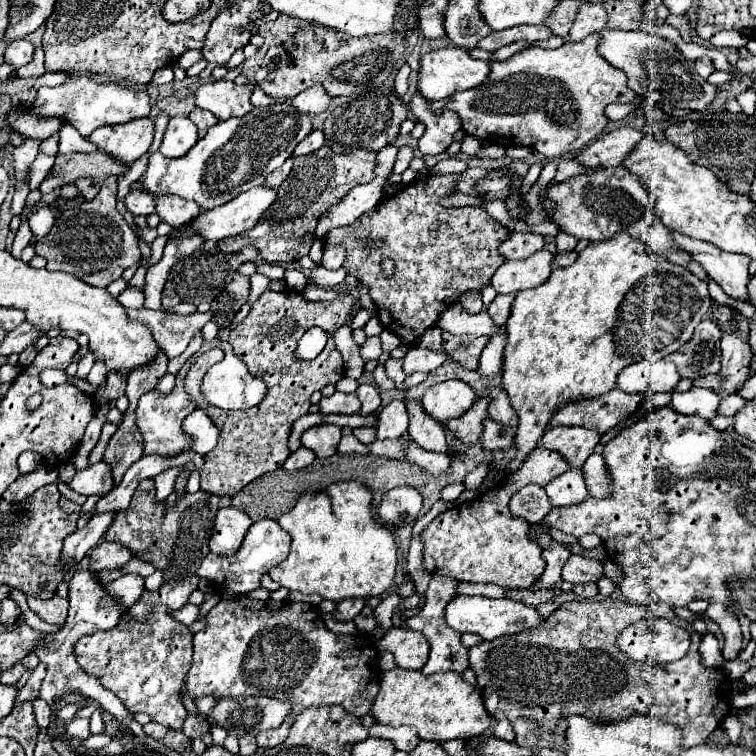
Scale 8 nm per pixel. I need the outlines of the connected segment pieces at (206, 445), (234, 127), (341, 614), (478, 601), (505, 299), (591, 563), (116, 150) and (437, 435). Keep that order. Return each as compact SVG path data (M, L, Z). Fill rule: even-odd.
M196 408L192 414L186 416L186 422L182 426L194 438L194 452L208 454L218 444L220 428L204 410Z
M290 102L270 108L254 108L242 118L218 122L182 158L166 158L160 150L148 160L144 176L138 180L142 190L153 194L180 194L194 200L200 210L226 204L240 192L262 186L266 176L280 168L294 152L296 144L310 134L310 116L294 110Z
M362 598L344 600L344 602L336 604L336 610L332 612L332 618L338 620L338 622L350 622L350 620L354 620L360 614L362 608L364 608L364 600Z
M456 596L454 600L448 602L446 606L446 622L458 632L472 632L482 636L484 640L494 640L504 634L516 634L528 628L534 628L542 622L540 614L536 612L534 606L524 606L522 602L510 600L510 598L484 598L484 596Z
M498 294L492 302L490 302L490 306L488 306L488 314L490 314L490 318L498 324L498 326L504 326L506 324L506 320L508 320L508 316L510 316L510 306L512 306L512 302L514 302L514 296L516 294Z
M570 556L568 562L564 564L562 578L572 582L572 584L584 584L584 582L596 582L596 578L602 572L602 564L592 558L584 556Z
M140 118L134 122L118 126L102 126L90 134L90 142L98 146L100 152L112 156L120 164L136 162L148 152L154 138L154 122L150 118Z
M406 400L406 408L408 408L408 416L412 418L412 426L408 426L410 438L424 450L448 454L450 446L446 442L446 432L442 424L430 418L430 414L426 414L422 410L422 404L416 400Z

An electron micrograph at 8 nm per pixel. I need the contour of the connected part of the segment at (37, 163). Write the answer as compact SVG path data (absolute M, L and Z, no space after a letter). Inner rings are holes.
M38 154L38 158L30 166L32 168L32 176L29 180L30 190L39 189L42 181L46 178L46 174L48 174L48 170L50 170L50 166L52 166L52 156Z

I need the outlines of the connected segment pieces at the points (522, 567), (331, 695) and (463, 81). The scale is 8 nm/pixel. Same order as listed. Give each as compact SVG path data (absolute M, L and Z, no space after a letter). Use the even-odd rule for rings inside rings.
M534 448L522 466L516 472L510 472L500 484L482 492L470 502L438 514L420 536L424 542L426 570L430 574L444 574L460 582L494 582L504 588L532 586L546 568L546 562L542 558L542 548L526 538L530 528L528 522L508 512L508 500L522 486L546 486L552 478L568 472L570 468L570 462L562 458L562 454Z
M238 596L238 598L232 598L232 600L220 600L218 606L214 606L214 608L208 612L206 622L208 622L206 628L200 630L198 634L194 634L194 662L192 662L192 668L190 668L188 676L186 676L186 694L188 694L192 700L198 700L198 698L202 698L202 696L214 696L216 700L218 700L218 698L240 698L240 696L248 696L248 694L254 694L254 696L266 694L266 696L274 696L274 698L294 698L294 706L292 706L282 726L268 732L262 732L256 736L256 742L260 748L272 748L284 742L298 712L307 707L341 705L344 706L346 712L350 712L350 714L354 714L354 716L364 716L364 714L370 712L370 706L372 706L374 696L378 694L378 686L380 686L380 668L376 666L376 664L378 664L378 652L375 647L372 646L372 641L366 634L363 634L363 636L360 634L360 636L356 636L356 638L354 638L354 636L344 636L344 634L340 634L340 638L338 638L338 634L330 632L330 630L324 626L324 622L322 622L322 618L320 618L320 612L318 612L314 606L308 606L308 604L302 604L302 602L274 602L274 600L262 602L262 600L252 600L252 598L248 598L248 596ZM282 634L286 636L286 640L284 640L284 642L274 642L274 640L278 640Z
M440 48L422 56L418 90L422 90L422 94L426 94L426 98L430 100L442 100L448 98L450 94L480 86L488 78L488 74L490 74L490 62L470 58L464 48Z

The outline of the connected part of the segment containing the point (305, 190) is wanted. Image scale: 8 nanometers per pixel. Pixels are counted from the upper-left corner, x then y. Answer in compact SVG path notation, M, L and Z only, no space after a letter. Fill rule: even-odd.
M322 146L320 150L298 156L294 162L292 172L288 178L278 186L278 196L274 200L274 206L270 206L264 216L256 222L252 230L246 230L244 234L230 236L224 240L218 240L218 250L224 254L234 254L242 246L256 246L264 262L276 264L276 262L298 262L302 256L308 254L312 242L314 242L314 230L318 224L318 216L330 206L336 204L342 196L346 196L354 186L368 184L374 180L376 170L376 152L370 150L354 150L350 154L334 154L330 146Z

